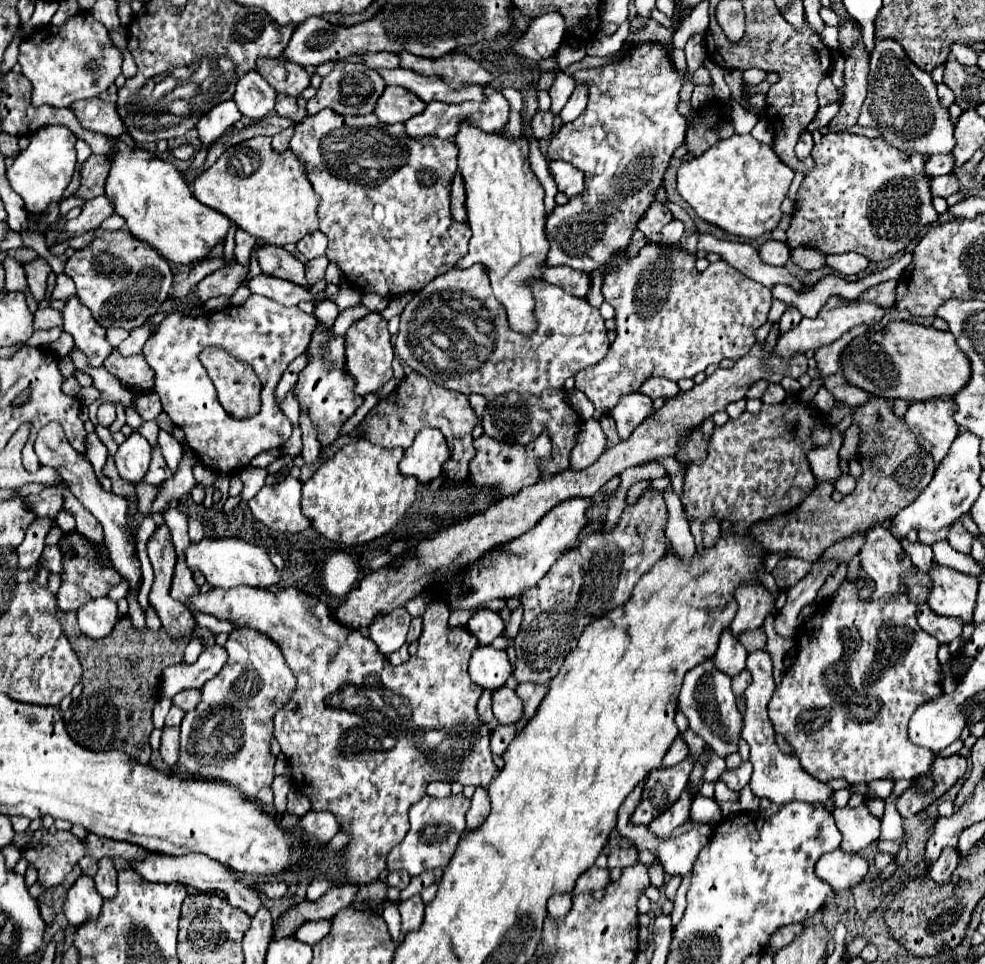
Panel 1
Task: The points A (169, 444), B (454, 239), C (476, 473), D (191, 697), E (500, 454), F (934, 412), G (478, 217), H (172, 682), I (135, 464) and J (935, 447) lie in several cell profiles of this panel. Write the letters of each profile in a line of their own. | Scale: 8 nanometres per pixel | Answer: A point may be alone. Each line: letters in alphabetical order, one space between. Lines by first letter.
A
B
C E
D
F J
G
H
I

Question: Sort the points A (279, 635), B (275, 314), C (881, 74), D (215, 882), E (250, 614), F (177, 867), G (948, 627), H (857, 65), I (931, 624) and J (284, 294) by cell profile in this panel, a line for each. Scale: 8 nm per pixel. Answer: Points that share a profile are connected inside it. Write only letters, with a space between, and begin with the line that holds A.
A E
B
C
D F
G I
H
J

